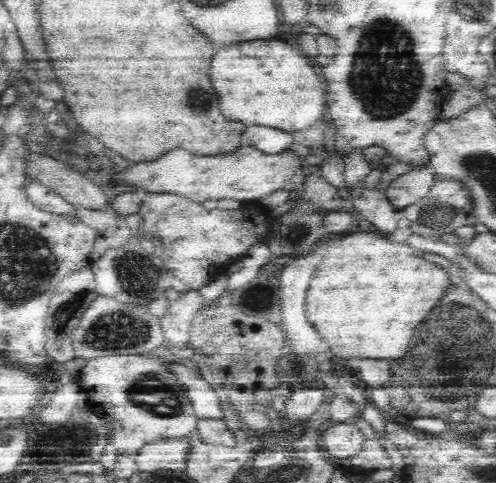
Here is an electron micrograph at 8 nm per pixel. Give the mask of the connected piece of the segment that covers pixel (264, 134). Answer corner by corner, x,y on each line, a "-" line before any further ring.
250,126
242,132
241,144
252,146
266,154
280,154
293,143
293,136
288,132
280,132
276,128
258,128

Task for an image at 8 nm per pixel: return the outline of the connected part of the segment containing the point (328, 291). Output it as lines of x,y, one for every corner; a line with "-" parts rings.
388,233
342,236
346,238
326,248
324,262
312,276
305,306
308,320
340,358
402,358
416,328
452,288
450,275
424,256
414,256
406,241
392,242

